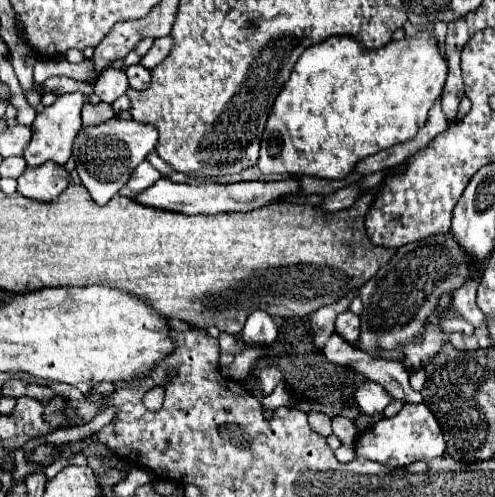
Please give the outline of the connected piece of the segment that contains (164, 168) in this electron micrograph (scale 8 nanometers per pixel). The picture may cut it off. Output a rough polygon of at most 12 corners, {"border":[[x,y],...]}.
{"border":[[156,151],[147,156],[148,161],[168,177],[174,169],[164,162]]}

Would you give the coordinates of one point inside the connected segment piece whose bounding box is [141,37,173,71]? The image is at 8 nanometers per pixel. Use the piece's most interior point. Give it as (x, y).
(158, 52)

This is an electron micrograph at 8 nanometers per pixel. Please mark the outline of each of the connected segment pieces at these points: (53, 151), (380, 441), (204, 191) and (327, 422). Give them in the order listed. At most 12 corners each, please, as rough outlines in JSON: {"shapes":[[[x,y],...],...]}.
{"shapes":[[[81,93],[37,113],[27,165],[67,163],[81,129]],[[427,405],[365,429],[357,457],[401,465],[445,453]],[[159,179],[133,195],[185,215],[253,211],[297,181],[179,185]],[[309,413],[309,425],[323,437],[331,435],[331,417]]]}

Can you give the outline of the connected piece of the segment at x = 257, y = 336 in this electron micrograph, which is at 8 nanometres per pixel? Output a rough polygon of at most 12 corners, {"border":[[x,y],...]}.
{"border":[[253,311],[243,333],[247,345],[265,345],[277,335],[267,311]]}

